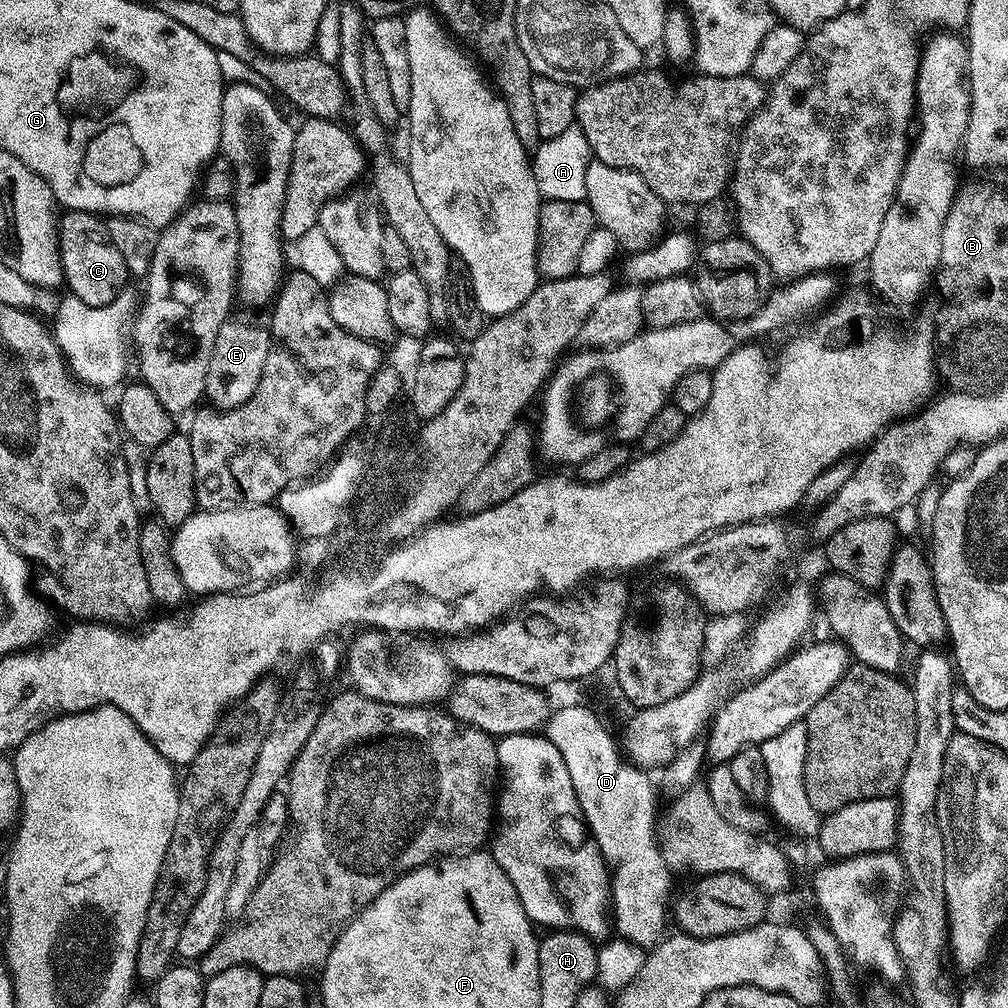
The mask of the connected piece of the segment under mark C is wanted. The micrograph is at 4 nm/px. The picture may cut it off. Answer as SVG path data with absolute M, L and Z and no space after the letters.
M65 211L58 220L58 239L60 241L60 261L64 271L64 284L71 295L76 296L86 306L106 306L118 298L120 292L125 291L127 280L130 280L130 273L126 262L122 262L122 254L118 254L118 246L110 242L104 225L99 215L91 212Z

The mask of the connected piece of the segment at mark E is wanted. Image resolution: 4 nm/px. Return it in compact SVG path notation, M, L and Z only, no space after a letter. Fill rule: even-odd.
M229 322L223 324L218 330L218 338L214 338L214 354L210 354L210 370L206 370L206 386L204 387L204 396L207 403L217 410L227 410L242 406L258 390L258 382L262 378L262 366L266 366L266 354L270 336L267 331L260 328L254 328L246 324L235 324Z

